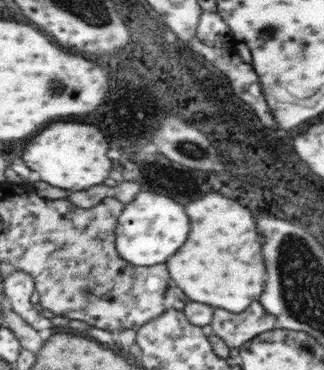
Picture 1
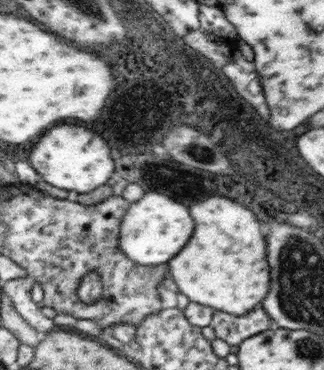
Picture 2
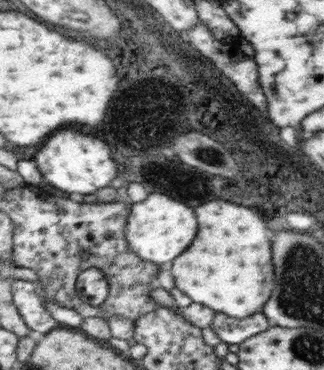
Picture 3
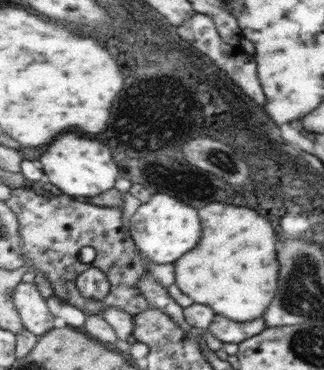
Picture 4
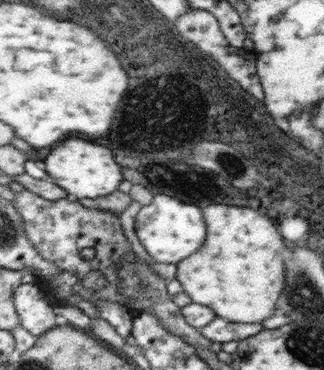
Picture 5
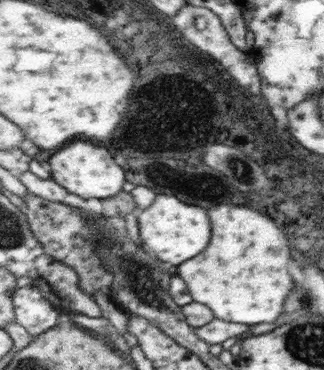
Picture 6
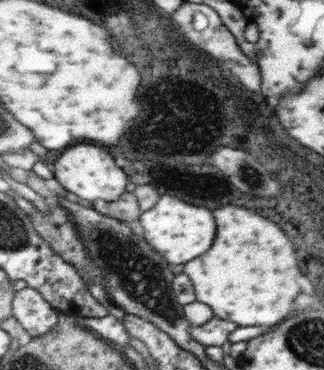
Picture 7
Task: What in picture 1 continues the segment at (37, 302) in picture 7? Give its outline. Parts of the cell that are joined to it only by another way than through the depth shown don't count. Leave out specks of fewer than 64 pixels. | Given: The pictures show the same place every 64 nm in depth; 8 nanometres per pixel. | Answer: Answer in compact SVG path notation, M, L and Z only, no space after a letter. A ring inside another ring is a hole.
M13 272L11 276L5 278L5 294L7 294L7 302L13 308L13 312L17 312L27 324L31 324L39 332L39 330L51 328L53 322L43 318L29 302L29 296L33 292L33 280L31 278L33 276L29 276L25 272Z

